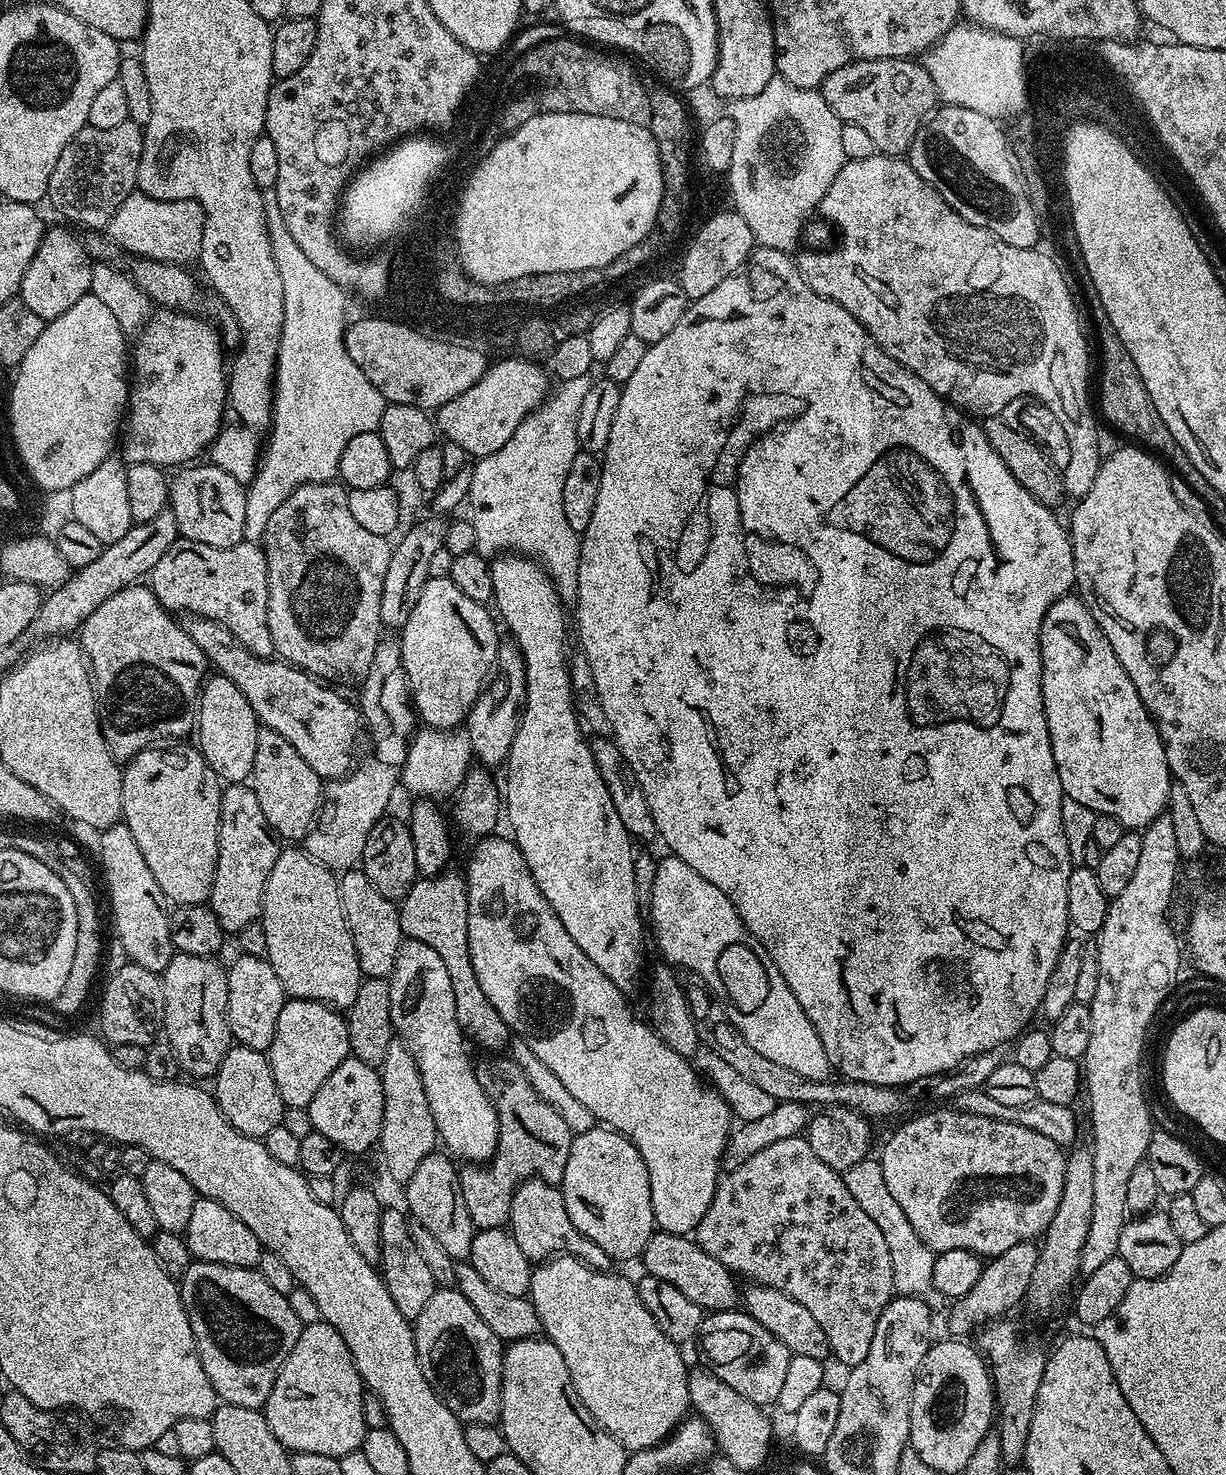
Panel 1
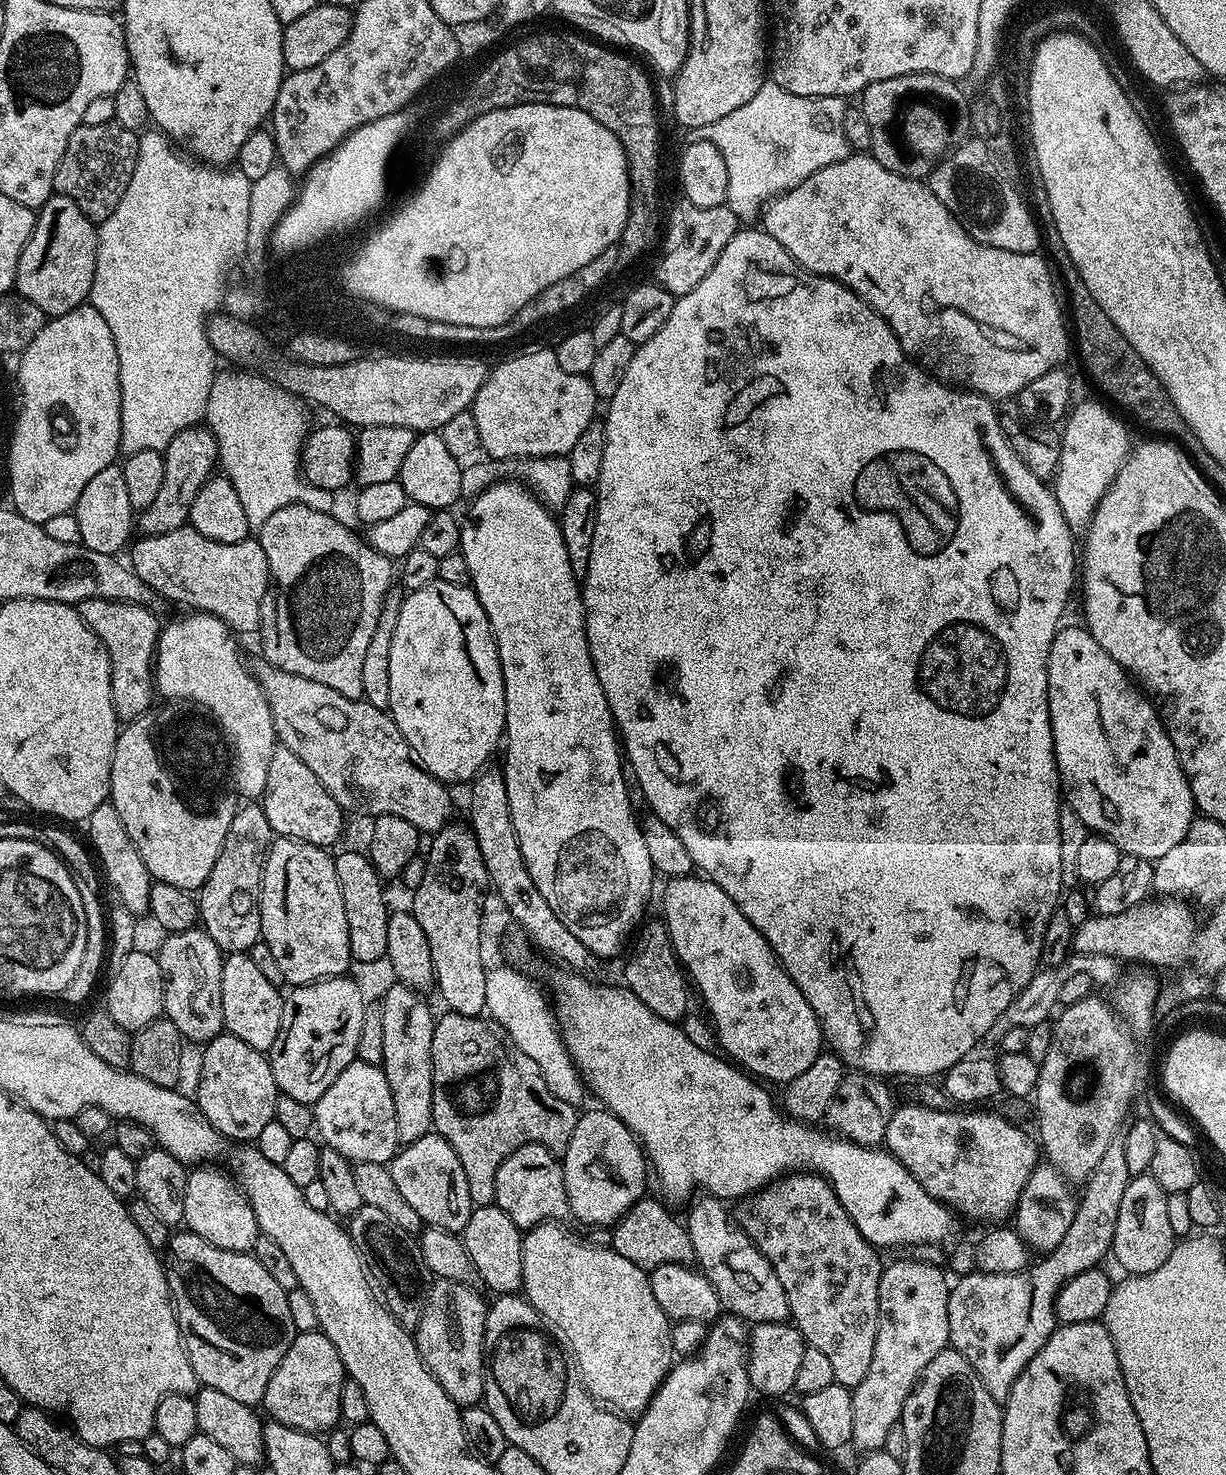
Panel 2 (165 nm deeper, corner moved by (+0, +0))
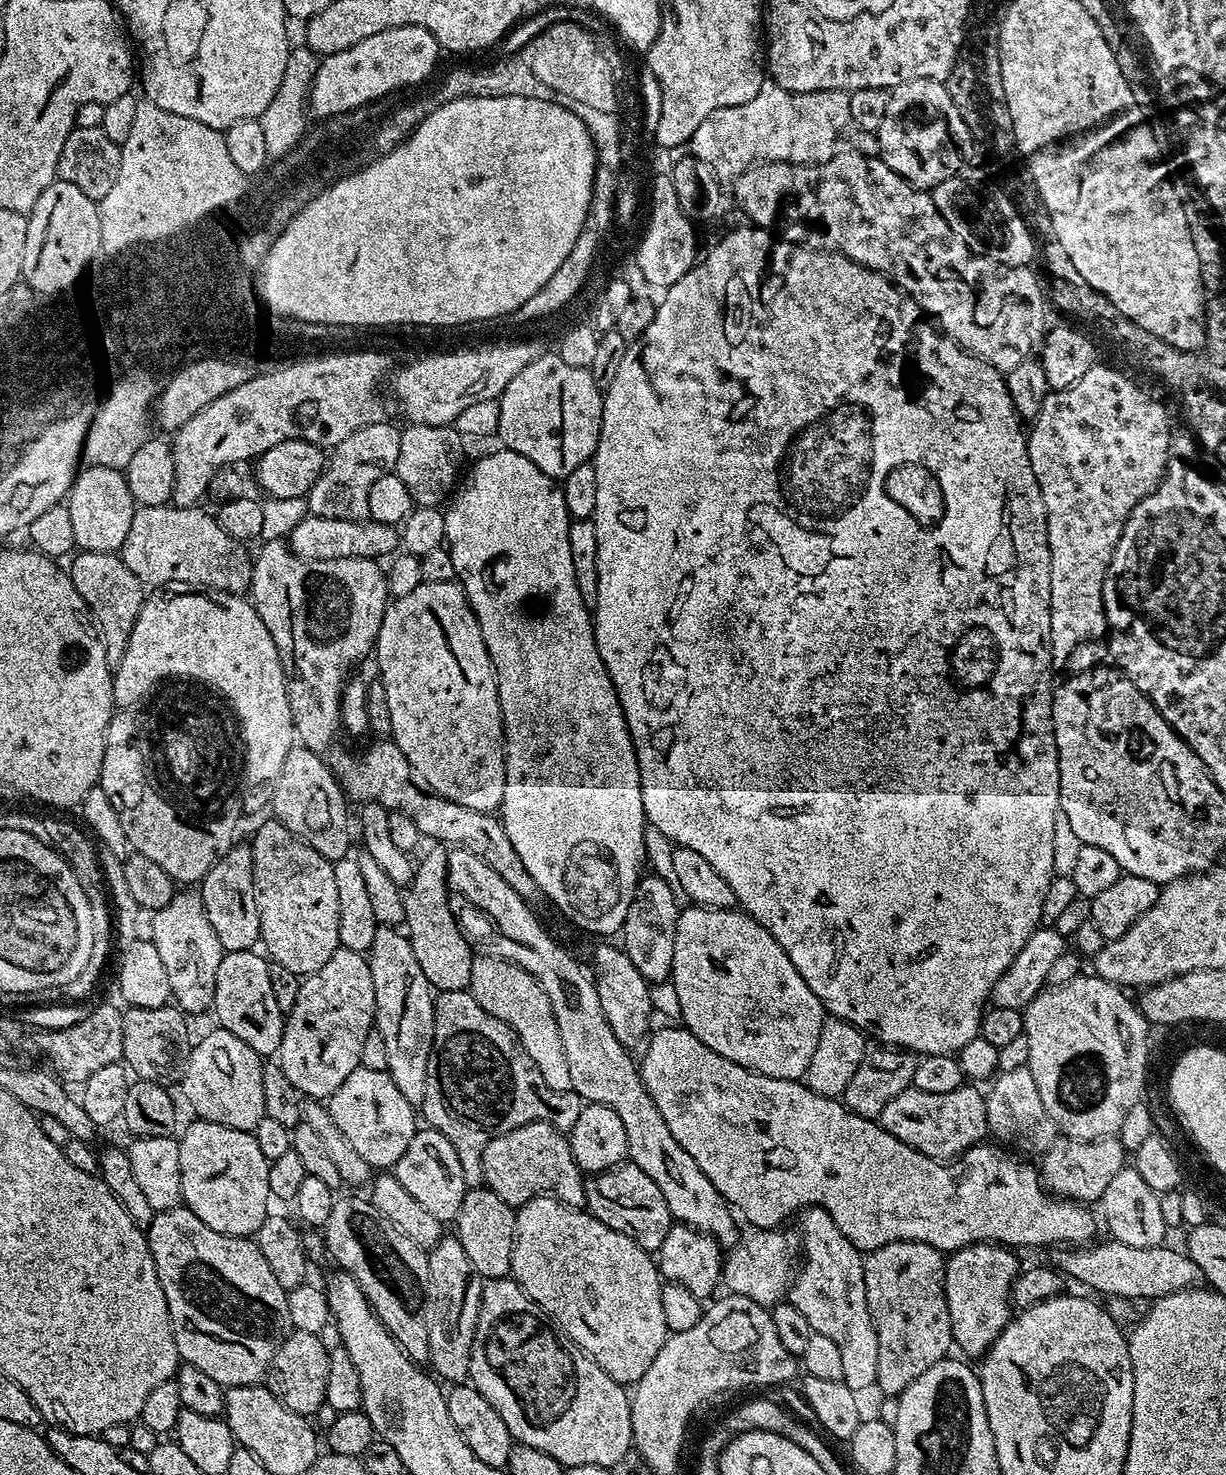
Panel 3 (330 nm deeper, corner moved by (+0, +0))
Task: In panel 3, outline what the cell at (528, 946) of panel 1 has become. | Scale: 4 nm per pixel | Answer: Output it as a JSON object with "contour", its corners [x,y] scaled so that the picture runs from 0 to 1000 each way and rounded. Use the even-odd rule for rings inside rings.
{"contour":[[[557,696],[545,696],[548,697],[540,698],[536,702],[535,700],[529,702],[524,708],[525,717],[521,717],[520,719],[524,734],[527,736],[530,744],[533,744],[533,750],[537,750],[537,753],[540,753],[540,758],[543,758],[543,763],[546,763],[546,769],[550,769],[553,777],[556,777],[556,780],[560,780],[560,782],[563,782],[563,785],[566,785],[566,788],[569,788],[573,796],[576,796],[576,799],[579,799],[582,807],[586,807],[586,809],[589,809],[589,812],[594,814],[595,817],[604,825],[607,824],[614,830],[613,831],[614,833],[635,833],[639,831],[636,829],[642,824],[647,824],[646,825],[648,825],[653,820],[665,818],[673,819],[675,821],[677,826],[680,826],[684,834],[687,834],[687,837],[690,837],[690,839],[693,839],[695,844],[701,847],[702,849],[707,850],[723,843],[741,841],[762,845],[768,850],[776,850],[783,846],[791,846],[794,843],[803,842],[812,842],[816,845],[836,843],[838,846],[852,846],[854,843],[861,843],[858,845],[884,845],[890,841],[887,840],[893,837],[894,830],[896,833],[895,825],[893,827],[890,820],[887,820],[890,818],[877,814],[859,811],[852,805],[846,790],[821,778],[800,774],[776,788],[763,786],[742,777],[739,777],[732,772],[729,772],[729,769],[723,767],[715,759],[707,759],[705,757],[697,755],[692,751],[689,751],[684,745],[664,742],[658,735],[652,732],[635,732],[627,729],[620,729],[611,724],[602,723],[602,720],[595,720],[592,717],[589,717],[589,715],[582,715],[582,712],[579,712],[579,709],[573,707],[561,697]]]}

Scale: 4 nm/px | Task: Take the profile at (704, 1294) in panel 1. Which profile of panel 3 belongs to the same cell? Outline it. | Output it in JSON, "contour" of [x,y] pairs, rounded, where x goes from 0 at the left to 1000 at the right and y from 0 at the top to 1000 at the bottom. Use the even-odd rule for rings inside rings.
{"contour":[[[510,788],[498,795],[488,795],[476,801],[476,816],[488,828],[498,831],[498,834],[504,834],[504,837],[511,837],[511,839],[517,839],[524,847],[538,849],[543,837],[546,837],[549,831],[546,818],[543,812],[540,812],[540,807],[537,807],[533,799],[527,796],[527,793],[520,793],[520,791]]]}

